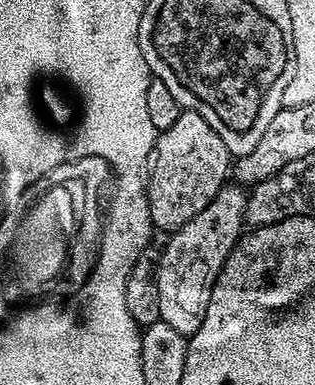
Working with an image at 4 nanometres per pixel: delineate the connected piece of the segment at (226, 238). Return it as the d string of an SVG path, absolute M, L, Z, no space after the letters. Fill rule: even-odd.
M226 184L217 193L215 200L211 200L211 204L199 212L199 216L191 216L187 224L168 235L169 243L165 251L160 251L157 264L159 316L162 322L171 324L175 332L186 336L199 332L203 316L207 316L207 304L211 304L215 280L246 229L245 209L248 199L244 185Z

